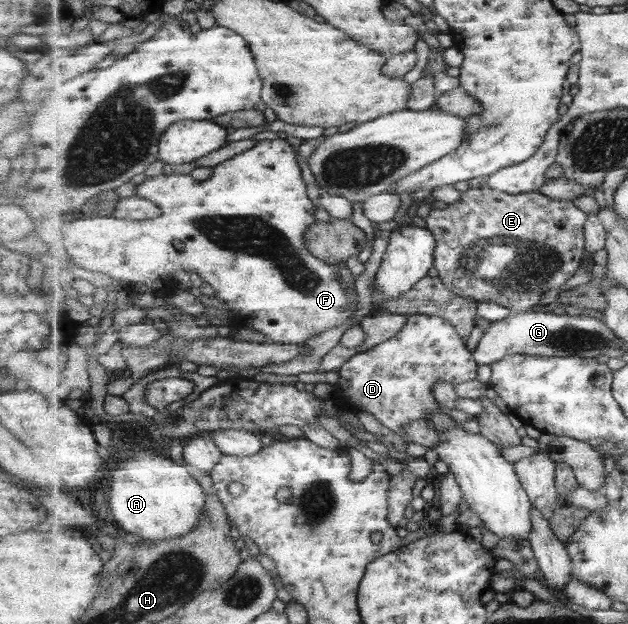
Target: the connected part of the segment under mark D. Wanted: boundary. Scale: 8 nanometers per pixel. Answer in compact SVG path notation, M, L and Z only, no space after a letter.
M428 314L408 316L406 325L392 339L366 352L358 352L339 368L340 378L335 384L335 390L342 388L340 397L332 397L336 401L349 401L348 407L353 412L368 412L386 428L401 436L403 441L412 443L413 439L405 432L406 426L412 422L426 420L428 415L441 413L439 401L434 395L434 388L440 382L462 384L476 380L478 363L474 361L472 351L468 351L459 331L443 317L430 317Z

